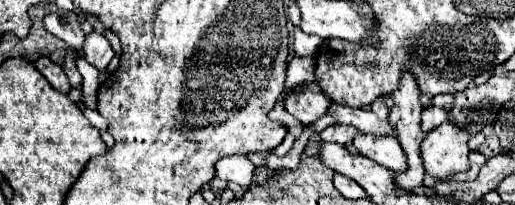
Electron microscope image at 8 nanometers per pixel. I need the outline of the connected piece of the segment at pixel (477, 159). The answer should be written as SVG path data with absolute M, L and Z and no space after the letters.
M476 150L469 153L468 159L470 163L468 171L466 171L466 173L460 173L460 175L453 175L450 177L452 180L473 181L474 177L480 173L480 167L482 167L487 161L486 158Z

